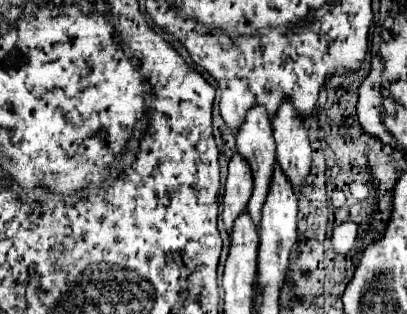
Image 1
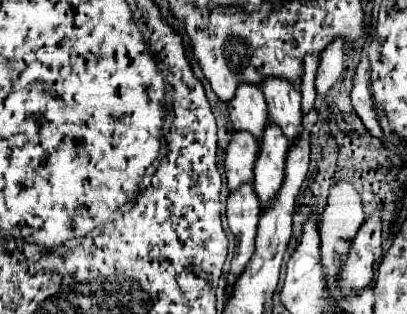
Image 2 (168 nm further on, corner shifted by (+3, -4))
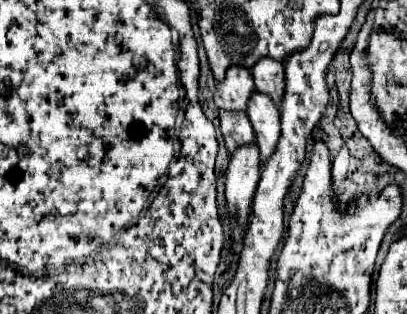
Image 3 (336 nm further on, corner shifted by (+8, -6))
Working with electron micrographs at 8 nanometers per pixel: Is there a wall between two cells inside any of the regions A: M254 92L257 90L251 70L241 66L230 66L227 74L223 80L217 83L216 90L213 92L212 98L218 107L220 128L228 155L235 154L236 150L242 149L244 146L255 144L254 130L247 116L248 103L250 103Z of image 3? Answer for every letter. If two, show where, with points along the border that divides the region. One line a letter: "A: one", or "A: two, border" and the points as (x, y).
A: two, border (218, 110), (225, 109), (231, 112), (246, 113)

